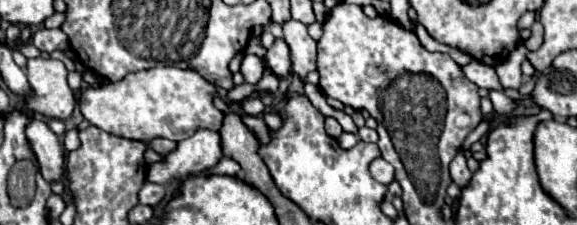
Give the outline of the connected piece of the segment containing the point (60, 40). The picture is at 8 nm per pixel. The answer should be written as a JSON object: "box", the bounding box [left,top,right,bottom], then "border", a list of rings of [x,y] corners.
{"box":[33,28,69,52],"border":[[[61,28],[55,30],[37,30],[33,34],[33,44],[41,50],[41,52],[53,52],[53,50],[67,50],[69,48],[69,40],[65,36],[65,32]]]}

